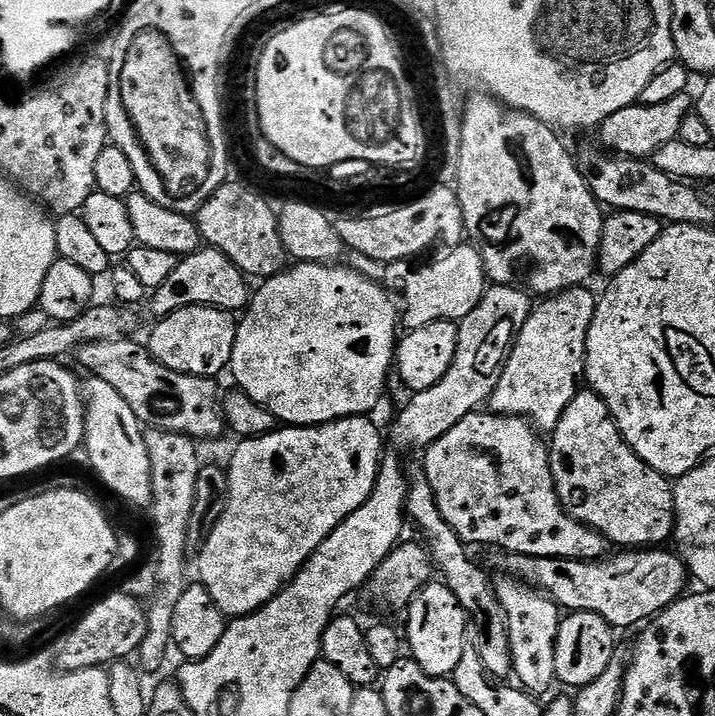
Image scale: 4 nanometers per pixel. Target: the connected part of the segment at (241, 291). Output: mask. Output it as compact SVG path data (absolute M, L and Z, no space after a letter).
M201 246L197 252L183 257L177 263L174 274L170 274L170 278L166 278L166 282L162 282L162 286L158 286L151 293L153 317L168 316L174 310L186 306L211 306L211 308L220 308L224 312L239 313L241 310L247 309L250 303L250 288L248 292L247 283L249 284L249 281L244 273L238 270L238 266L234 266L234 262L230 262L230 258L226 258L226 254L222 254L216 248Z

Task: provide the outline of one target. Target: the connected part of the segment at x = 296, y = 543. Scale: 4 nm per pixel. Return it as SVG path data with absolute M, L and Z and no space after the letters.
M347 416L345 420L336 420L333 424L322 424L319 426L284 426L274 432L268 432L264 436L253 436L251 438L244 438L239 441L240 445L235 446L234 451L231 453L230 459L226 464L226 471L228 476L228 501L225 504L225 512L221 514L215 525L209 530L208 537L205 539L204 544L199 549L198 556L200 556L200 576L198 576L199 583L203 584L204 588L210 594L210 598L214 598L214 602L218 607L224 611L225 617L235 618L238 616L248 616L252 612L258 611L263 604L269 604L274 597L279 594L288 584L294 579L296 573L300 571L305 562L308 561L314 554L314 550L318 550L318 546L322 546L322 542L326 542L326 538L331 532L337 528L350 514L354 514L354 510L358 510L368 499L376 485L376 475L380 472L380 462L382 459L382 451L380 452L380 432L371 424L371 419L368 416Z

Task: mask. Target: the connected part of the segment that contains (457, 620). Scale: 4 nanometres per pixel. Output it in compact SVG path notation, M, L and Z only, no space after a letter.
M429 582L412 597L406 609L408 628L416 636L407 637L406 648L411 659L415 660L426 674L451 677L462 659L463 646L470 640L470 621L458 598L443 582Z

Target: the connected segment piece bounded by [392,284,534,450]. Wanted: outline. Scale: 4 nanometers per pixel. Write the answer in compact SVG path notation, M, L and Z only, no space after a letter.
M501 284L485 287L484 297L480 299L478 306L474 306L474 310L470 310L470 314L466 314L466 318L459 321L458 350L454 354L454 362L450 370L446 370L442 382L430 386L430 390L422 390L411 397L412 401L401 410L400 417L392 428L393 438L400 444L409 444L412 448L427 449L428 445L442 438L442 434L454 430L454 426L458 426L462 418L466 418L481 406L487 405L491 401L494 386L498 386L504 361L512 350L512 341L515 340L520 327L527 322L533 307L533 297L521 289Z

